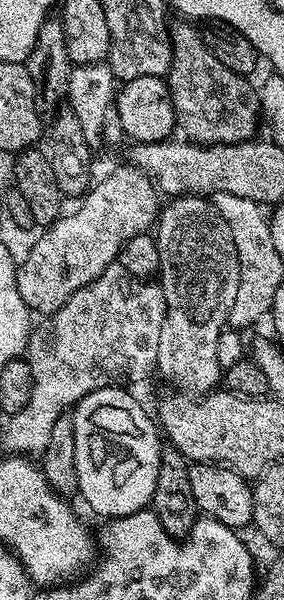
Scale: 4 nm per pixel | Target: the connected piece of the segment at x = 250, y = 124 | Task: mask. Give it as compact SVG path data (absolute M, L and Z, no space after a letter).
M190 19L171 20L172 61L164 80L170 86L174 119L189 140L199 145L236 145L255 136L260 121L260 97L247 78L228 71L208 47L204 47L199 26Z

